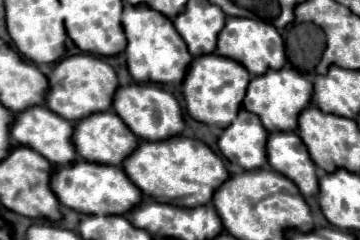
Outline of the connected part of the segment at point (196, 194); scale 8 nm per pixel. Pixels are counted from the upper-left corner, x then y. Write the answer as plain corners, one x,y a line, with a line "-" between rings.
175,136
163,142
141,142
141,146
123,162
123,170
151,200
181,208
209,204
215,190
229,178
223,160
201,140
187,136

